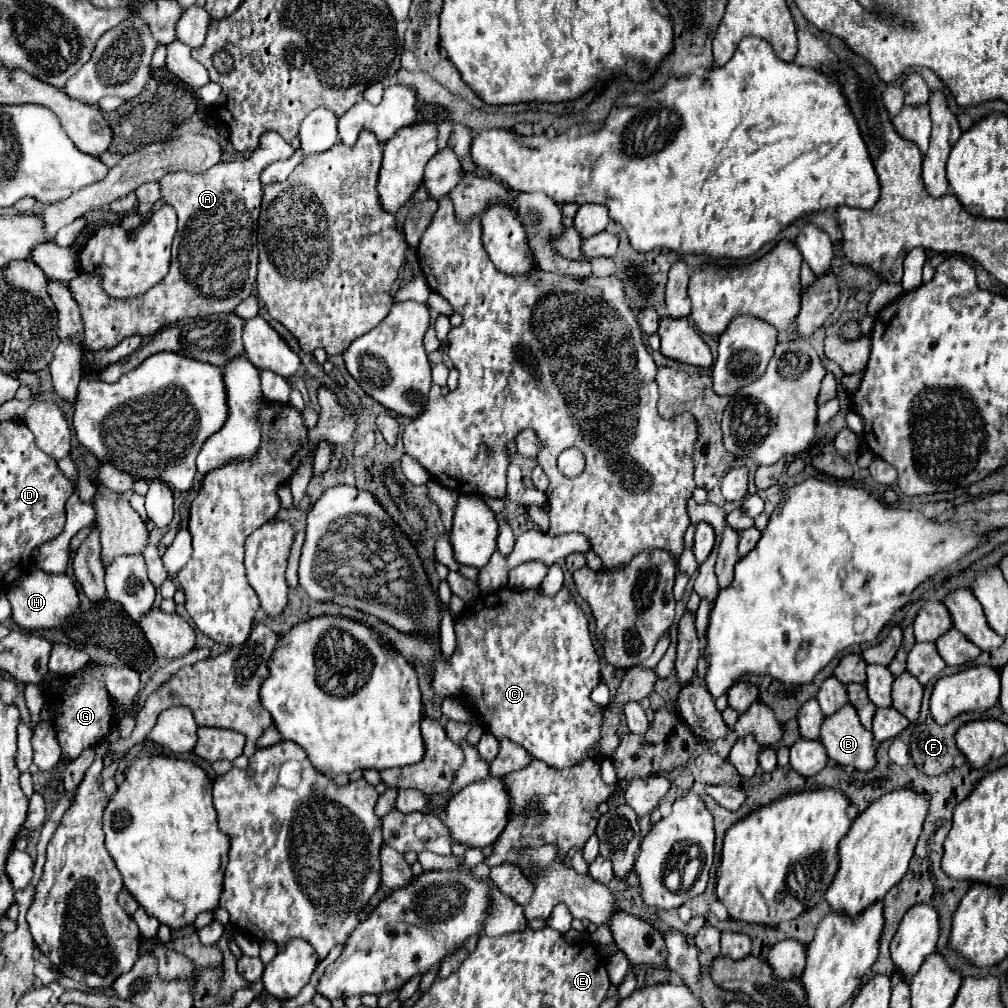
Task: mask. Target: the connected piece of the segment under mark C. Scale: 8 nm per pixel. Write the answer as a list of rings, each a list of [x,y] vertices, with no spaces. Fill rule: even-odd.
[[[538,586],[538,588],[530,588],[530,590],[524,590],[524,592],[516,592],[516,590],[510,590],[510,588],[504,588],[504,590],[498,590],[494,594],[488,594],[488,596],[482,596],[478,600],[474,600],[466,610],[462,610],[458,614],[458,618],[454,620],[454,632],[456,632],[456,650],[452,652],[450,658],[444,658],[444,656],[438,656],[436,660],[432,660],[430,668],[432,668],[432,690],[436,696],[442,696],[442,698],[458,698],[458,700],[464,700],[464,704],[468,706],[470,712],[478,714],[478,718],[482,720],[484,728],[490,730],[492,736],[498,738],[498,742],[502,740],[510,740],[518,746],[522,746],[532,760],[540,760],[540,762],[546,762],[548,766],[554,766],[554,768],[570,768],[586,758],[594,758],[594,760],[602,760],[604,754],[598,750],[598,742],[602,738],[602,726],[604,726],[604,706],[598,706],[590,700],[590,692],[600,684],[600,660],[594,652],[594,644],[592,644],[592,638],[590,638],[590,632],[588,632],[588,620],[582,612],[582,608],[576,604],[576,600],[572,598],[570,590],[566,586],[560,588],[558,594],[554,596],[548,596],[544,594],[544,590]]]

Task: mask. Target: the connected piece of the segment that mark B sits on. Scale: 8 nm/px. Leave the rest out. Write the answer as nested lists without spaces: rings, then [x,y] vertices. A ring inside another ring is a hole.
[[[852,704],[842,706],[824,720],[820,742],[824,742],[828,758],[842,768],[872,770],[876,764],[872,732],[862,728]]]

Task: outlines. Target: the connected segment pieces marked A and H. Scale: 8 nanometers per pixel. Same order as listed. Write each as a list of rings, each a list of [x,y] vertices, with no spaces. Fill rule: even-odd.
[[[266,132],[264,138],[260,138],[260,146],[244,162],[220,162],[200,176],[178,172],[164,176],[160,180],[162,200],[178,214],[170,272],[146,294],[128,300],[106,296],[98,280],[88,274],[74,278],[68,288],[82,312],[84,350],[110,350],[128,336],[150,336],[184,318],[230,314],[246,300],[252,292],[258,264],[256,228],[262,198],[260,174],[272,162],[290,158],[292,150],[294,148],[276,132]]]
[[[32,570],[20,576],[8,588],[8,600],[12,604],[12,620],[24,630],[54,630],[66,626],[76,614],[80,600],[74,582],[66,574],[48,574],[42,570]]]

